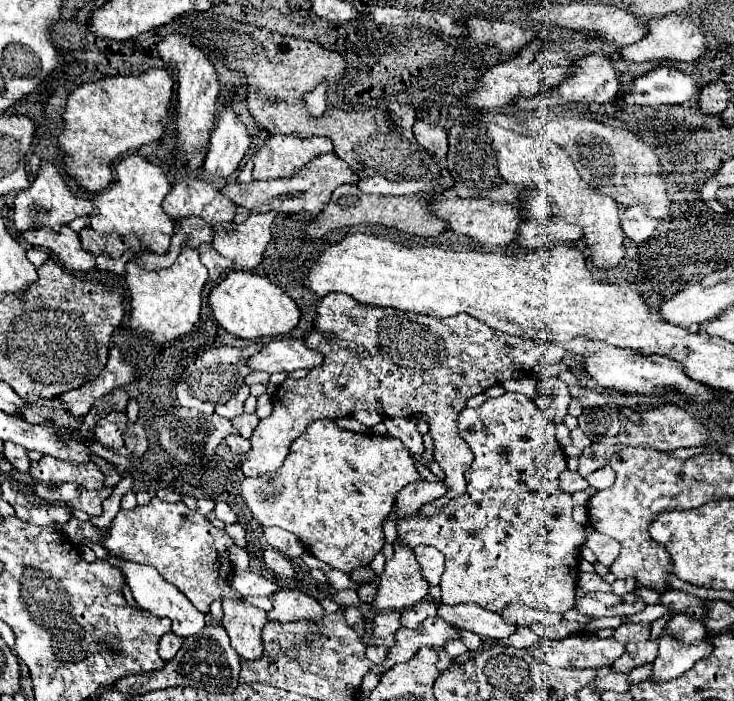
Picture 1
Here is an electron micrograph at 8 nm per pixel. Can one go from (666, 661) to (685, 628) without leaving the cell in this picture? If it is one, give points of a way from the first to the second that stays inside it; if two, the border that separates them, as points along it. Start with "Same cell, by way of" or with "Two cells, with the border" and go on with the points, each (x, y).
Two cells, with the border (666, 628), (669, 630), (669, 633), (672, 633), (677, 639), (684, 641), (687, 645), (697, 644), (708, 632)

